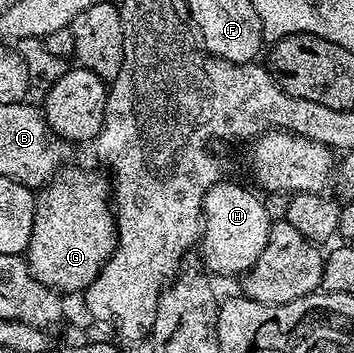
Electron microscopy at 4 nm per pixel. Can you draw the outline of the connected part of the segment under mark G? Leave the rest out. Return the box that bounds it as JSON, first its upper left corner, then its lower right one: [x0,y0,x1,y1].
[27,168,117,295]

